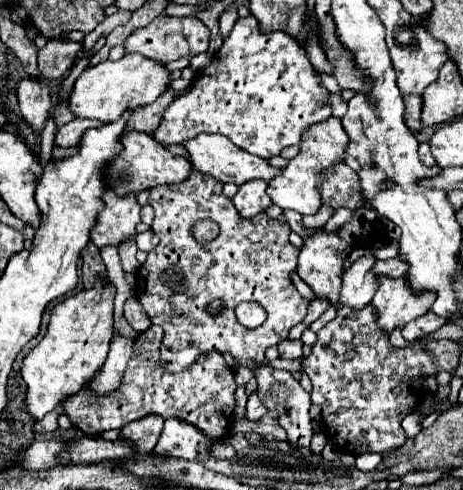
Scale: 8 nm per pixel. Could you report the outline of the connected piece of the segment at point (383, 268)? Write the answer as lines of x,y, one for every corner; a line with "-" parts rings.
400,257
388,259
388,261
378,261
374,265
376,275
388,275
388,277
402,277
408,271
408,263

